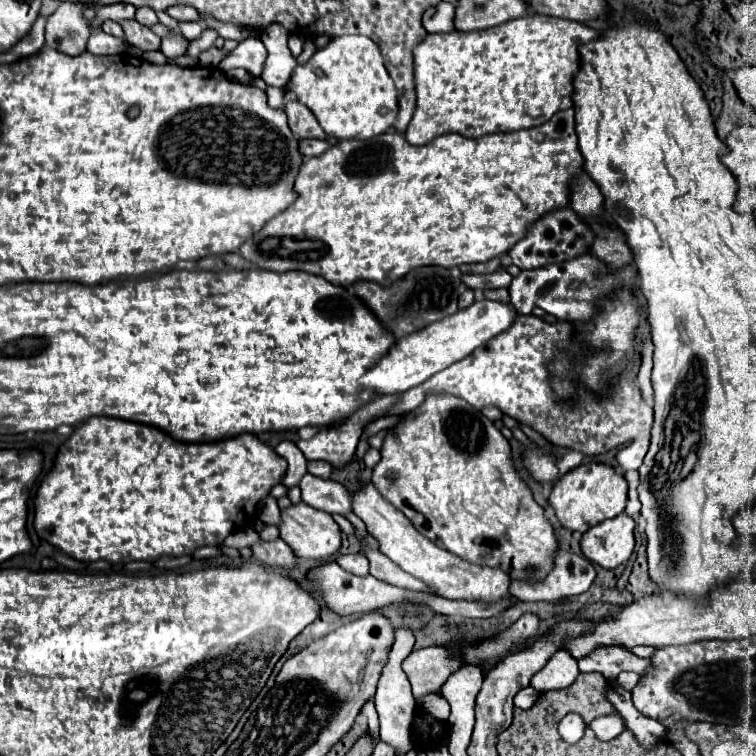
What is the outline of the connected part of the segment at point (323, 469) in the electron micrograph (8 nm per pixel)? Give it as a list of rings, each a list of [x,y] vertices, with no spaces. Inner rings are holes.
[[[318,460],[318,462],[308,462],[308,472],[318,476],[318,478],[330,478],[330,472],[332,472],[332,466],[324,460]]]

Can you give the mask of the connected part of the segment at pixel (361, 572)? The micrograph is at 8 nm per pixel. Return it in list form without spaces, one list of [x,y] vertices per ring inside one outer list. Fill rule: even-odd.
[[[348,554],[348,556],[340,556],[338,564],[358,576],[366,576],[368,574],[368,560],[364,558],[364,554]]]

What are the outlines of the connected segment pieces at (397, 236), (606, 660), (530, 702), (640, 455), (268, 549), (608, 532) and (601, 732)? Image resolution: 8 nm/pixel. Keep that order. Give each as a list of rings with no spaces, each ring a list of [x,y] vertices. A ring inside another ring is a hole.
[[[564,110],[554,114],[546,124],[536,126],[532,130],[516,130],[516,132],[504,132],[504,134],[488,134],[482,138],[466,138],[460,134],[442,134],[428,142],[426,146],[412,146],[406,142],[402,134],[396,130],[386,130],[382,136],[374,136],[374,140],[338,140],[334,146],[330,146],[322,156],[306,158],[302,162],[302,168],[294,182],[294,192],[298,198],[286,212],[278,214],[274,220],[270,220],[262,232],[256,232],[254,238],[246,240],[240,248],[240,256],[254,266],[262,270],[304,270],[316,276],[326,278],[328,282],[336,286],[350,286],[354,282],[366,280],[376,282],[378,286],[390,286],[392,282],[406,276],[412,268],[418,266],[442,266],[442,268],[454,268],[460,264],[476,264],[486,262],[490,258],[496,258],[500,254],[506,254],[518,240],[524,238],[530,224],[534,224],[544,212],[554,208],[564,208],[570,204],[570,178],[582,172],[584,158],[578,150],[578,138],[574,130],[574,110]]]
[[[596,648],[592,654],[578,660],[578,668],[580,672],[600,672],[606,680],[614,680],[624,670],[644,674],[650,668],[650,660],[640,660],[626,648]]]
[[[528,686],[528,688],[524,688],[524,690],[520,690],[520,692],[516,694],[516,698],[514,698],[514,704],[516,704],[516,708],[530,710],[530,708],[536,704],[538,696],[540,696],[540,692],[536,692],[532,686]]]
[[[636,438],[632,440],[626,448],[618,450],[616,454],[616,460],[620,464],[620,468],[626,472],[626,470],[638,470],[646,452],[648,452],[648,438]]]
[[[276,538],[272,542],[260,540],[258,544],[250,546],[250,550],[252,550],[252,558],[256,558],[258,562],[262,562],[266,566],[280,566],[280,568],[294,568],[296,566],[294,552],[280,538]]]
[[[628,514],[604,520],[584,532],[580,540],[582,554],[602,568],[624,564],[634,550],[634,520]]]
[[[618,712],[604,714],[592,720],[592,730],[596,732],[598,740],[608,742],[614,740],[614,736],[620,736],[622,730],[626,730],[626,722],[622,722],[622,716]]]

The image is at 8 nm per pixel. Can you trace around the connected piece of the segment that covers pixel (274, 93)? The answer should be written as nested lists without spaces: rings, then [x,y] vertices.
[[[268,88],[268,92],[266,92],[266,96],[268,96],[268,104],[270,104],[270,108],[280,108],[280,110],[284,110],[284,94],[286,94],[286,90],[284,88]]]

